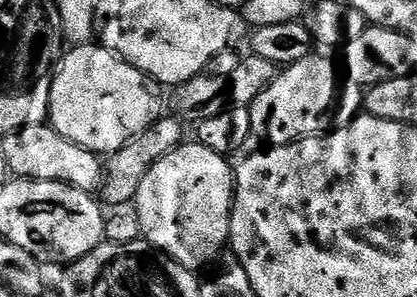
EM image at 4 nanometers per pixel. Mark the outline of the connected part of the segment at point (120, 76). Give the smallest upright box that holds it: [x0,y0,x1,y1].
[48,44,156,156]

